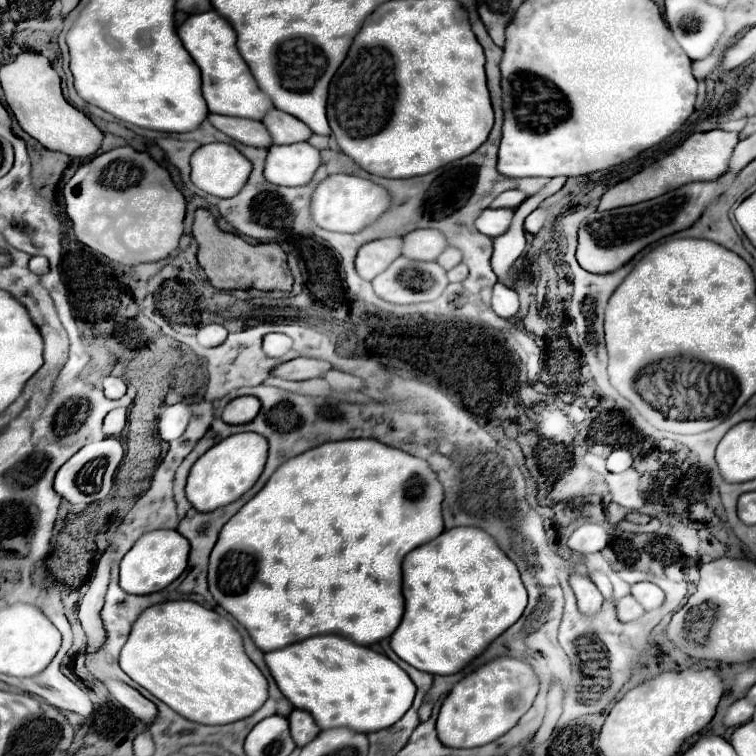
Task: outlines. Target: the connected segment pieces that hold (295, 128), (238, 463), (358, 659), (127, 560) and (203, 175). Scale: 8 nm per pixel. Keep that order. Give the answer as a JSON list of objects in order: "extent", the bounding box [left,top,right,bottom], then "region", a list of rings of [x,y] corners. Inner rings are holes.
[{"extent":[262,109,312,145],"region":[[[270,109],[262,123],[270,131],[276,145],[292,145],[298,141],[308,141],[312,137],[312,131],[306,127],[306,123],[278,109]]]},{"extent":[186,433,268,513],"region":[[[238,433],[208,449],[190,469],[186,497],[196,511],[210,513],[240,499],[260,477],[268,455],[268,443],[258,433]]]},{"extent":[266,635,416,733],"region":[[[316,635],[270,651],[266,665],[284,697],[296,709],[310,711],[320,729],[350,727],[352,731],[374,733],[392,727],[406,715],[416,695],[412,679],[392,659],[340,635]]]},{"extent":[120,529,190,595],"region":[[[160,529],[160,531],[144,533],[120,563],[120,587],[126,593],[134,593],[134,595],[148,595],[162,591],[184,573],[188,565],[188,551],[190,551],[190,543],[186,543],[186,539],[178,535],[178,531]]]},{"extent":[190,143,250,197],"region":[[[228,143],[202,145],[190,165],[192,183],[216,197],[238,195],[250,177],[250,161]]]}]

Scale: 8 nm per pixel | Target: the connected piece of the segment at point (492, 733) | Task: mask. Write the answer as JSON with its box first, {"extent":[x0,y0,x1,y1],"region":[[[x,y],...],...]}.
{"extent":[436,655,540,747],"region":[[[502,655],[454,685],[440,707],[436,721],[438,739],[446,747],[480,747],[508,733],[518,719],[532,707],[540,689],[540,679],[532,665],[518,657]]]}

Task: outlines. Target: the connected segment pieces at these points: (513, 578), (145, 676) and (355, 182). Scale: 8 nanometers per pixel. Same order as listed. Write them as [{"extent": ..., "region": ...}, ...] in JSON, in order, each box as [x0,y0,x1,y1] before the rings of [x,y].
[{"extent":[390,527,528,675],"region":[[[454,527],[410,551],[402,563],[404,617],[390,637],[392,651],[432,675],[460,671],[514,625],[528,601],[514,561],[478,527]]]},{"extent":[120,601,268,725],"region":[[[166,601],[148,607],[134,623],[130,639],[122,647],[120,667],[132,681],[148,689],[176,713],[204,725],[224,725],[250,717],[268,699],[268,681],[244,653],[242,637],[234,625],[194,601]]]},{"extent":[312,175,390,233],"region":[[[330,175],[318,183],[312,195],[312,219],[318,227],[338,233],[360,233],[368,225],[376,223],[390,209],[390,193],[370,179],[354,175]]]}]

